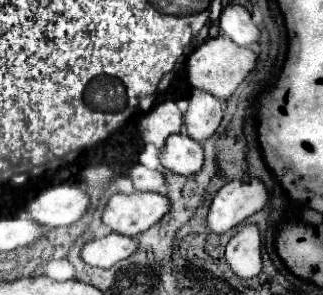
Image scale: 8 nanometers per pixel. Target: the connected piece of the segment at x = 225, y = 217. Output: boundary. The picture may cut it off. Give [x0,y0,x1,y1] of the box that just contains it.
[207,178,271,234]

